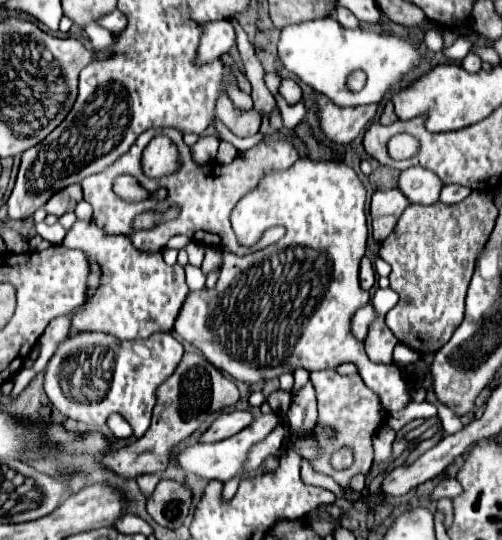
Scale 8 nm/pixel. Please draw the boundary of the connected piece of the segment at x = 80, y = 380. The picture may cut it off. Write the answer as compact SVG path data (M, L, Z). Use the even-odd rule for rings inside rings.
M88 332L84 336L72 336L72 340L64 340L52 360L46 366L46 380L44 390L50 402L70 420L84 422L90 428L102 428L106 426L108 418L112 414L120 414L134 430L136 438L142 438L144 432L150 426L152 410L156 406L156 392L162 382L166 382L178 364L182 362L184 346L172 336L172 334L156 334L148 340L132 340L132 342L120 342L114 336L104 336L96 332Z

